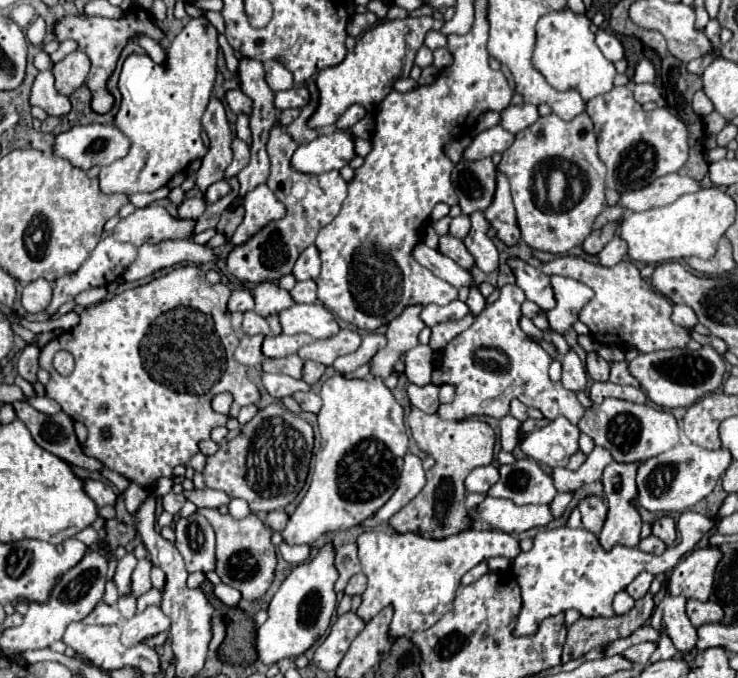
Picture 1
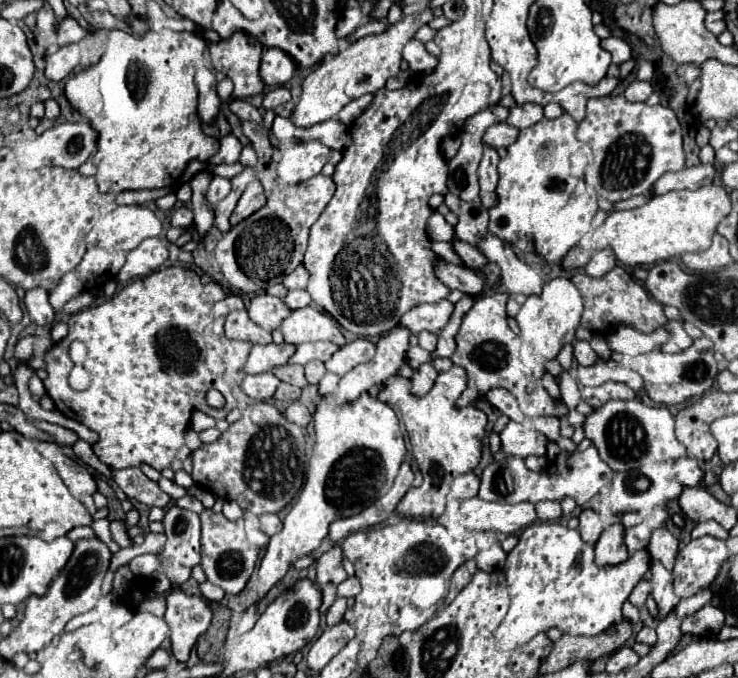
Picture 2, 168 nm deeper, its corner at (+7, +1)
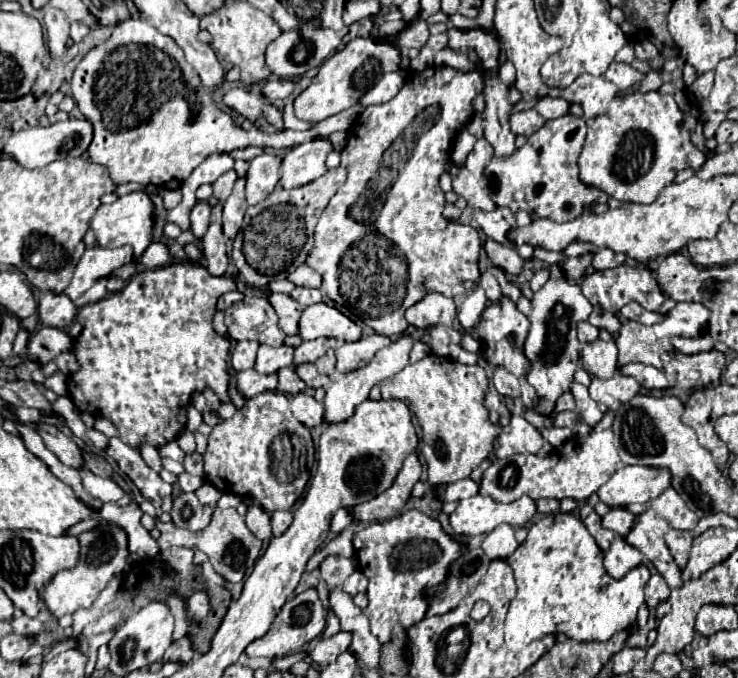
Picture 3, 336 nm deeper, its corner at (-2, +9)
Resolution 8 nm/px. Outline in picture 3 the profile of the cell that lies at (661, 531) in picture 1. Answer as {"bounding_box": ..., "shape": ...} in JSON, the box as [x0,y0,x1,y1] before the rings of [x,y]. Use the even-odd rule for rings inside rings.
{"bounding_box":[666,529,694,569],"shape":[[[670,529],[666,533],[666,545],[672,551],[672,557],[674,557],[676,565],[678,565],[678,569],[684,569],[684,565],[688,563],[692,539],[694,537],[688,531],[674,531],[674,529]]]}

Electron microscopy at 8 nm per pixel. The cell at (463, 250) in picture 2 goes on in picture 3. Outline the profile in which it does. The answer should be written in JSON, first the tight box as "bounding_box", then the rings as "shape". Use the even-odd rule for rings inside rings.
{"bounding_box":[484,239,524,275],"shape":[[[488,239],[484,245],[488,259],[492,265],[504,269],[508,275],[518,275],[524,269],[524,261],[520,259],[520,255],[516,253],[514,247],[508,247],[506,243],[498,243]]]}

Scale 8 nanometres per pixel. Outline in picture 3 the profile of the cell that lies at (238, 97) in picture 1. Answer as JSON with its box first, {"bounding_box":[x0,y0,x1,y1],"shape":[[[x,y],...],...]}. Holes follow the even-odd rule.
{"bounding_box":[262,105,284,129],"shape":[[[264,105],[262,115],[264,115],[264,119],[266,119],[272,127],[276,127],[276,129],[284,129],[284,127],[282,127],[282,117],[280,117],[280,111],[276,111],[272,105]]]}

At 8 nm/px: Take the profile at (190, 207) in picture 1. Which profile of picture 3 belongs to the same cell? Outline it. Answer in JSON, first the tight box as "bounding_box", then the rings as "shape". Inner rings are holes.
{"bounding_box":[190,201,210,239],"shape":[[[200,201],[190,215],[190,233],[194,239],[200,239],[210,225],[210,205],[206,201]]]}

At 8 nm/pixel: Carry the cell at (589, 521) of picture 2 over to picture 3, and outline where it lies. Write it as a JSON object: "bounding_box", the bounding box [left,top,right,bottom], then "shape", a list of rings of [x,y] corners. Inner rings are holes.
{"bounding_box":[588,523,616,551],"shape":[[[598,523],[590,525],[590,527],[588,527],[588,533],[590,533],[590,537],[594,539],[594,543],[596,543],[602,551],[608,551],[610,545],[612,545],[612,541],[614,541],[614,537],[616,537],[610,529],[602,529]]]}

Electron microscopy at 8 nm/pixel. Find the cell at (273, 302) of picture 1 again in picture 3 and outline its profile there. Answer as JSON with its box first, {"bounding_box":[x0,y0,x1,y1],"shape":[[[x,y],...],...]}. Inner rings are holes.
{"bounding_box":[270,295,302,335],"shape":[[[270,295],[270,305],[274,307],[276,315],[278,315],[278,321],[280,321],[280,329],[284,335],[294,335],[298,333],[298,319],[302,315],[302,307],[292,301],[292,297],[288,295]]]}

